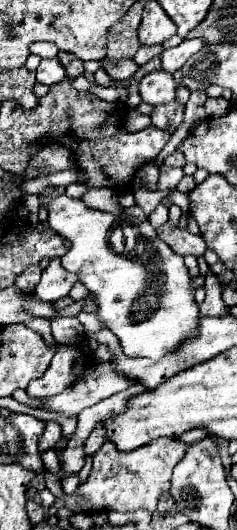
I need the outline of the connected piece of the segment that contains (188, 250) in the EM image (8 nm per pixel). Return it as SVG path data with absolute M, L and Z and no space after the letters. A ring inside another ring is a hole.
M180 220L178 224L170 224L170 222L162 224L162 226L156 230L158 236L160 236L160 240L164 240L166 244L170 244L170 248L176 250L180 256L188 256L188 254L192 254L192 256L196 256L196 258L204 256L204 252L208 250L204 238L192 234L186 226L182 228L182 226L180 226L182 222L184 222L184 220Z

